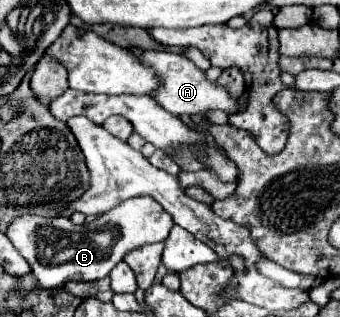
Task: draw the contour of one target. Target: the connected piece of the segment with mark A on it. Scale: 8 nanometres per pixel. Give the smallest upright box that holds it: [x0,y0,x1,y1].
[132,49,242,117]

